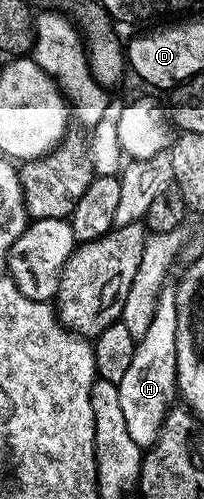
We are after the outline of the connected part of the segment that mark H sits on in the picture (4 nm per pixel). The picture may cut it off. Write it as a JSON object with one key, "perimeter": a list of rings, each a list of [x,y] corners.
{"perimeter":[[[163,287],[152,314],[148,330],[135,343],[132,362],[124,378],[118,383],[120,407],[124,410],[124,422],[128,422],[128,434],[136,446],[147,449],[153,446],[162,429],[162,423],[170,409],[175,407],[179,395],[177,386],[176,342],[180,331],[180,301],[175,289]]]}

